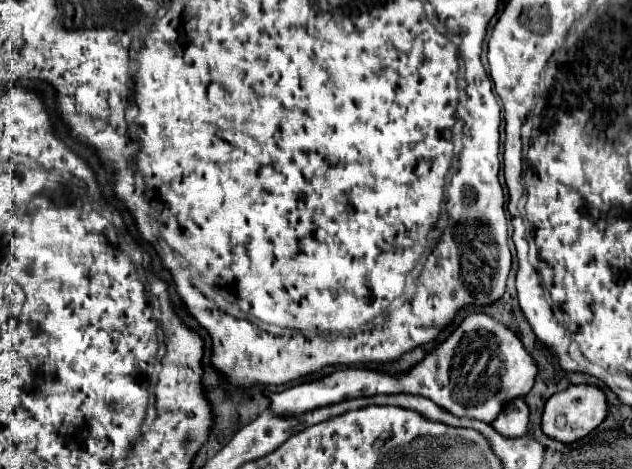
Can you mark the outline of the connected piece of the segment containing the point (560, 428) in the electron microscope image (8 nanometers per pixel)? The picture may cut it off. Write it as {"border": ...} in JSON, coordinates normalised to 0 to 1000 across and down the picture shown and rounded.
{"border":[[[902,821],[864,855],[858,885],[858,919],[889,945],[908,945],[937,923],[962,881],[959,838],[946,821]]]}

